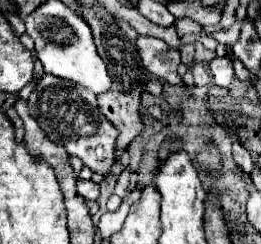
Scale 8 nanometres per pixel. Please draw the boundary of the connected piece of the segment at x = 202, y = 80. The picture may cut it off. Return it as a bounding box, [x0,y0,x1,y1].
[191,62,211,86]

